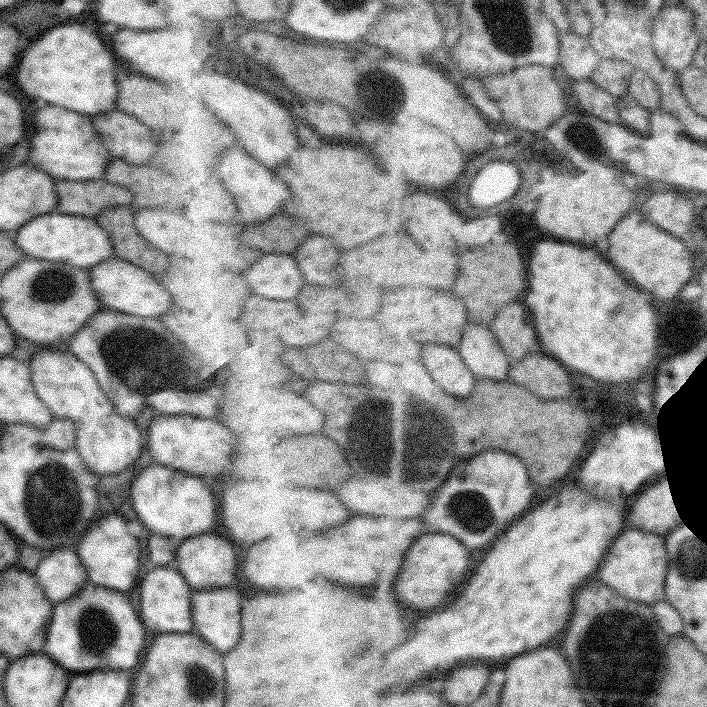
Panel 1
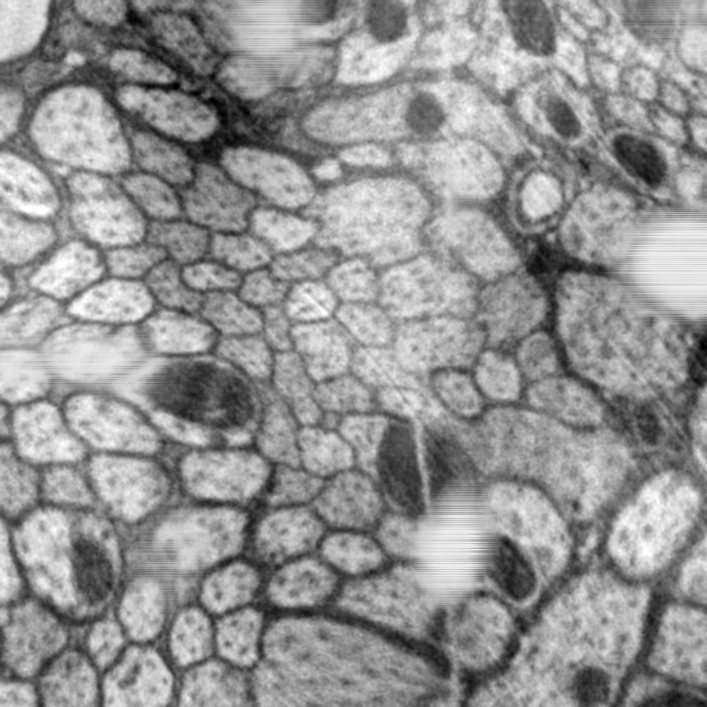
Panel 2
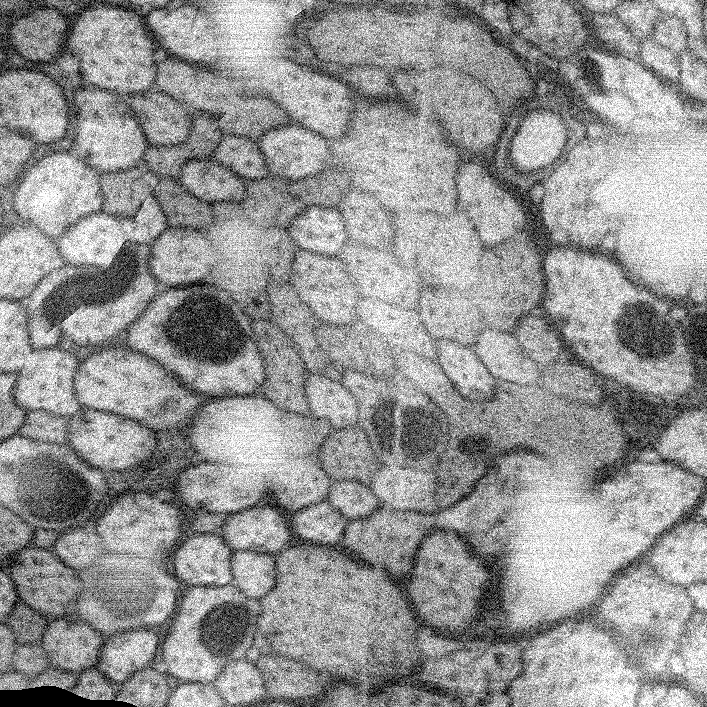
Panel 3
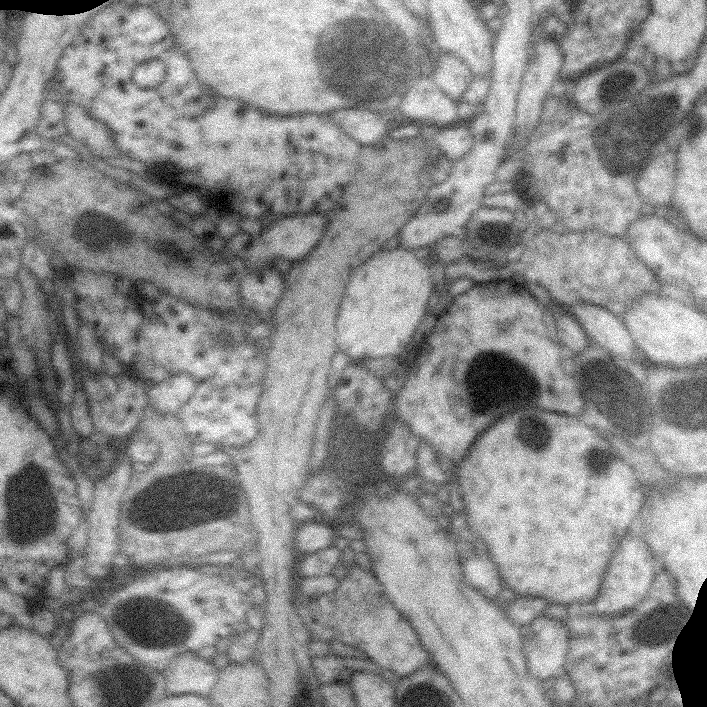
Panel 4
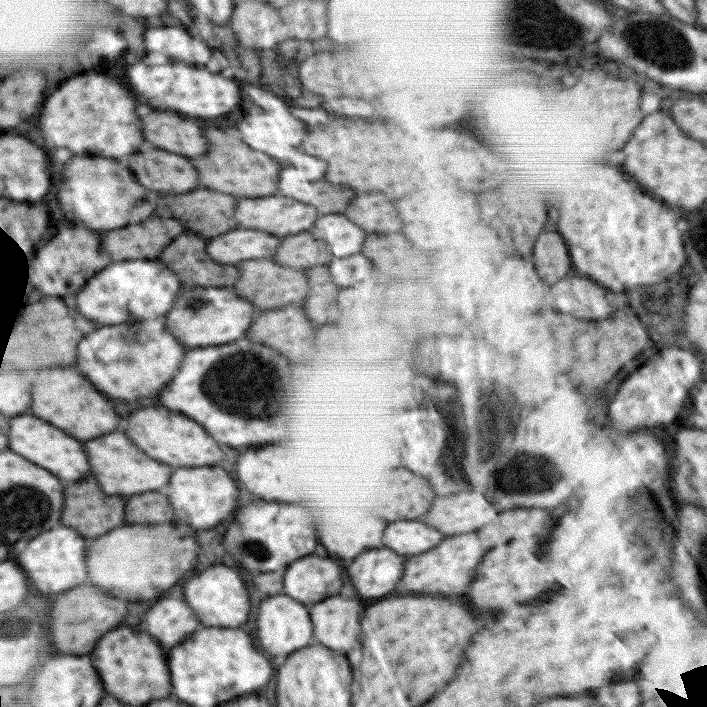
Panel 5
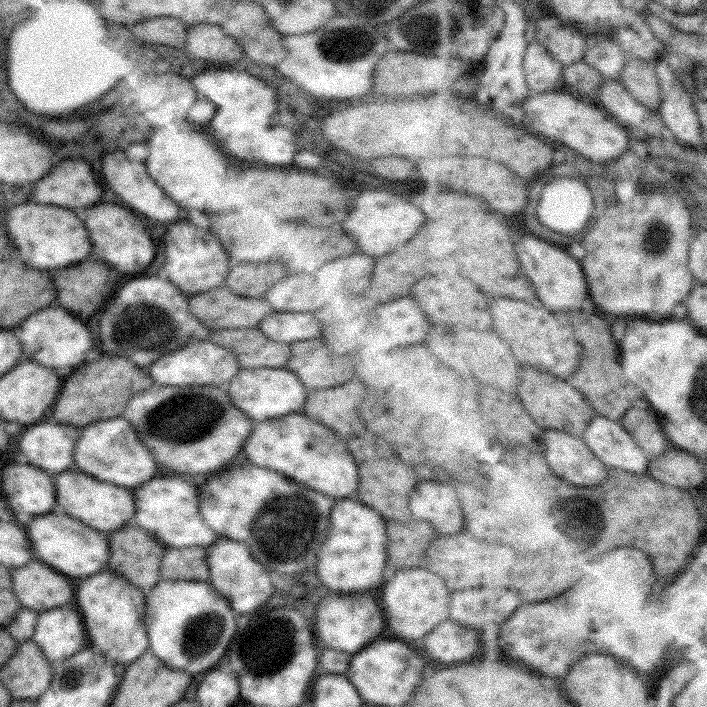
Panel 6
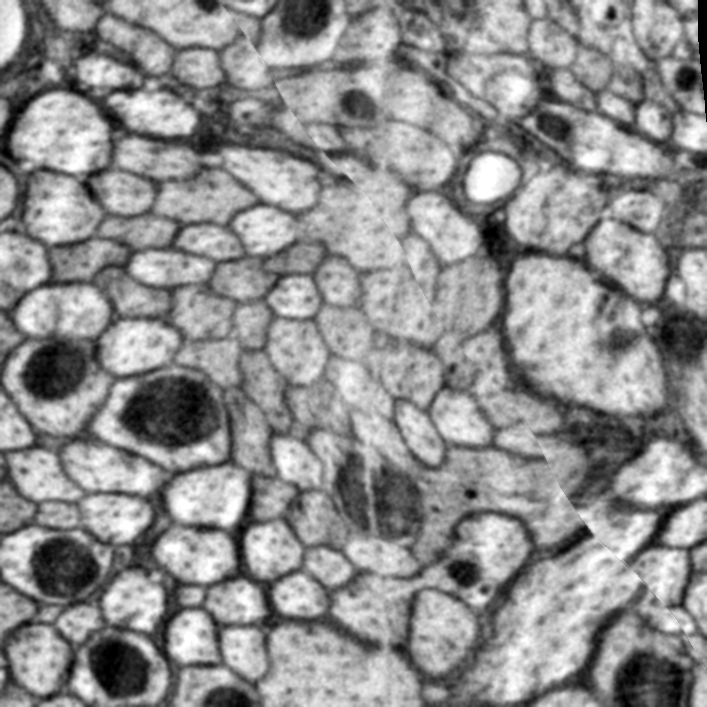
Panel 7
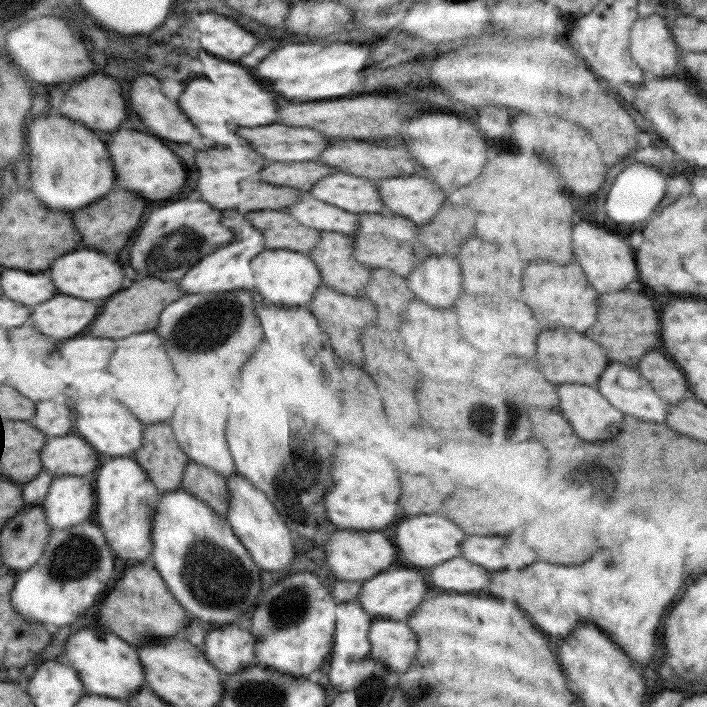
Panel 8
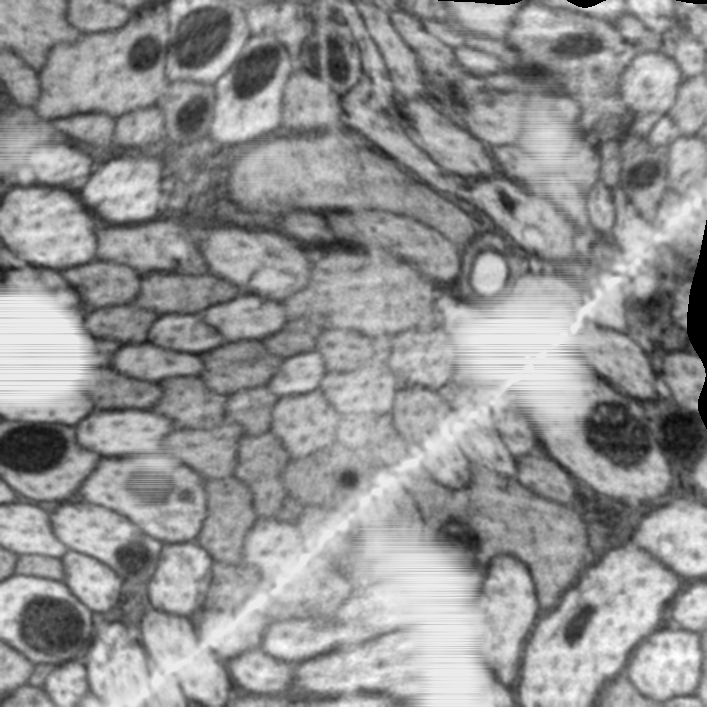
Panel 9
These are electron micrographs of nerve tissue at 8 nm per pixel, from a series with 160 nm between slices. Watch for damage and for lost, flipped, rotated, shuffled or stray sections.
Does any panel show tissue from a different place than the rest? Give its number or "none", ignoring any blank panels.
4

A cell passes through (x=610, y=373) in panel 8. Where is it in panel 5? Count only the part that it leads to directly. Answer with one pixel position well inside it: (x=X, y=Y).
(x=521, y=281)

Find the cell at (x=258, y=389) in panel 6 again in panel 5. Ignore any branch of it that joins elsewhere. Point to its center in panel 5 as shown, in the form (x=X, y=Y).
(x=203, y=318)

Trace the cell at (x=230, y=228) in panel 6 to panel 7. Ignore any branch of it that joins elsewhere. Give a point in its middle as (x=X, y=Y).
(x=126, y=196)

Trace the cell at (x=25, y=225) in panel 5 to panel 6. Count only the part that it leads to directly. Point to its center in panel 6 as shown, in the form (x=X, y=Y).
(x=83, y=289)

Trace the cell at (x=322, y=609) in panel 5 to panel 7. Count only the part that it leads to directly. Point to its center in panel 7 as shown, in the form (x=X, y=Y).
(x=243, y=651)

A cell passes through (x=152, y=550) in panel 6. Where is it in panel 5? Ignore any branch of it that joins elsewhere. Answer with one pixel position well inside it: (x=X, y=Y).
(x=94, y=515)

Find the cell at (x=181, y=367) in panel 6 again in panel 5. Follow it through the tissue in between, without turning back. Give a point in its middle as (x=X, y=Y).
(x=104, y=302)

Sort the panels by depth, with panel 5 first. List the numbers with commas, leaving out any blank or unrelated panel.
5, 2, 1, 7, 3, 9, 8, 6

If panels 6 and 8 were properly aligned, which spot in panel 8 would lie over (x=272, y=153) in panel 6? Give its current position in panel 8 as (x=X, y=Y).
(x=344, y=87)

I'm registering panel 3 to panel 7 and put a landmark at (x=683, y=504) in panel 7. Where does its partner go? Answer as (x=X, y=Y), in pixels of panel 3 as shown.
(x=705, y=478)

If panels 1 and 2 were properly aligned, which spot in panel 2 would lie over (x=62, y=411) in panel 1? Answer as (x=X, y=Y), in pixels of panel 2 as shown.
(x=112, y=450)

